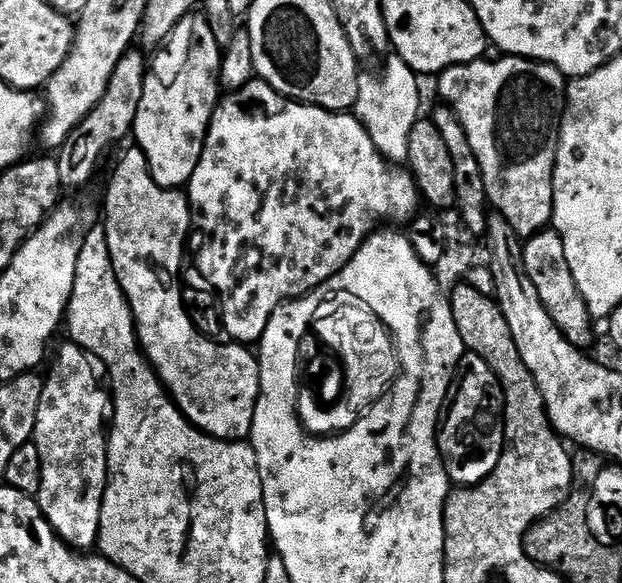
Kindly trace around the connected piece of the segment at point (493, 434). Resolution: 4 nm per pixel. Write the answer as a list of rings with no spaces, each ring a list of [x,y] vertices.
[[[466,351],[459,362],[437,430],[437,445],[454,485],[482,484],[499,466],[499,458],[505,453],[505,392],[495,370],[479,354]]]

